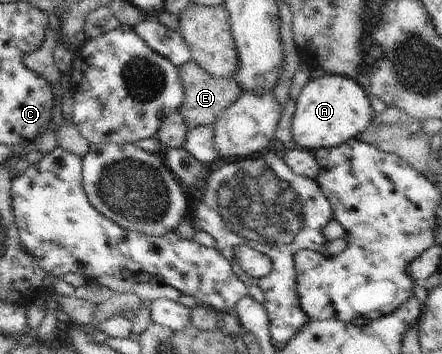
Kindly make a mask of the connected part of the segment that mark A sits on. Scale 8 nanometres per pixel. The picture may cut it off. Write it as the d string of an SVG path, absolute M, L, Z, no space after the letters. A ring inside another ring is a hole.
M326 73L318 78L310 78L299 94L293 114L292 135L295 143L306 150L334 149L366 131L374 119L367 92L354 79L338 74Z

